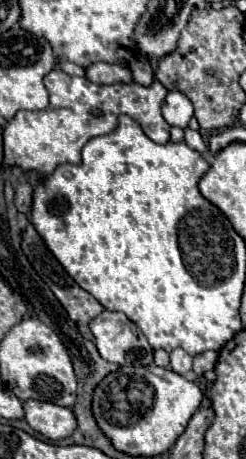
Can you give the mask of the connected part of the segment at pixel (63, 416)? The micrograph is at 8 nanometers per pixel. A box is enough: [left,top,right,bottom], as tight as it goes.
[23,400,77,440]

